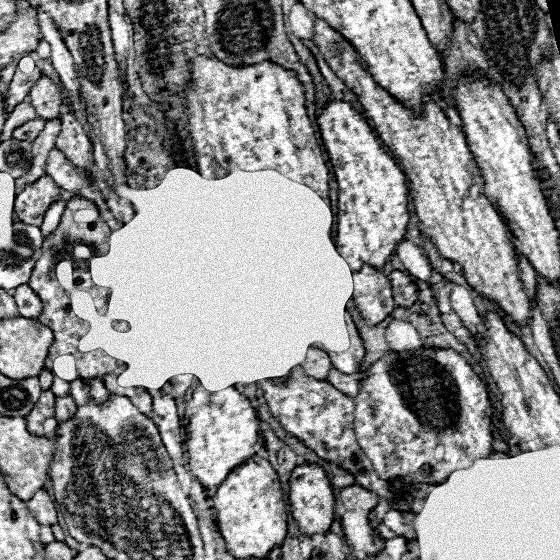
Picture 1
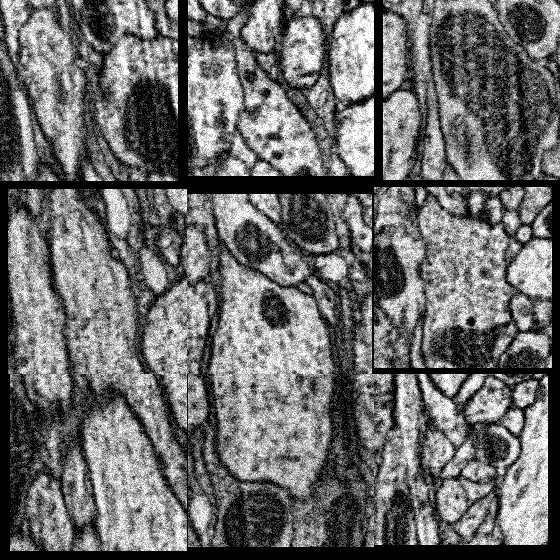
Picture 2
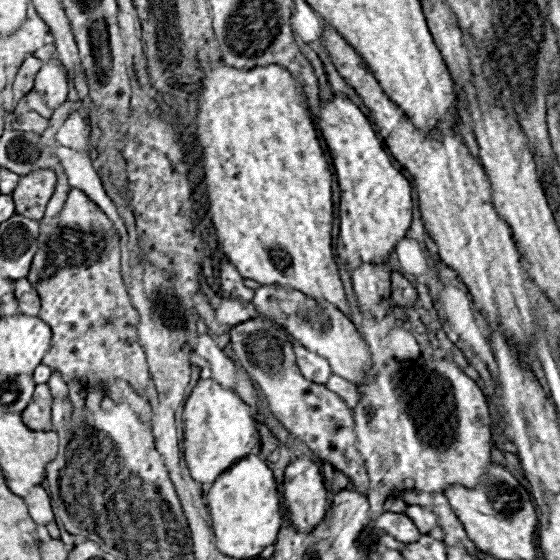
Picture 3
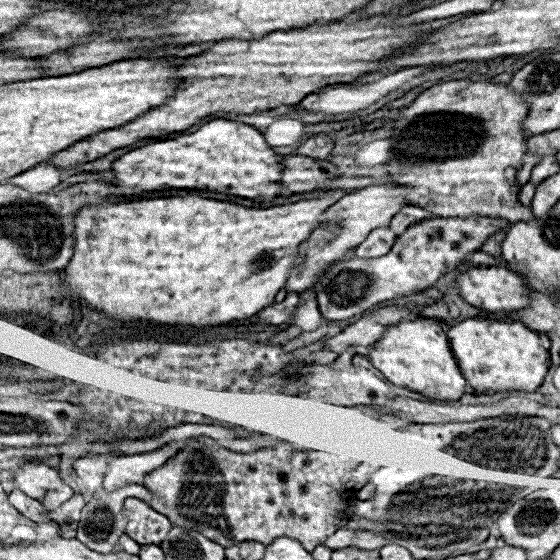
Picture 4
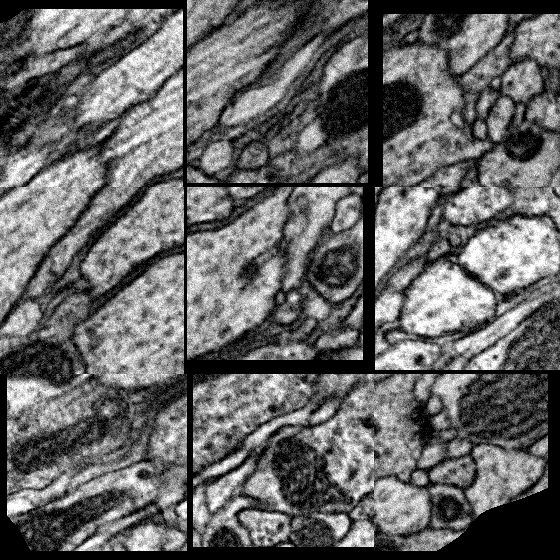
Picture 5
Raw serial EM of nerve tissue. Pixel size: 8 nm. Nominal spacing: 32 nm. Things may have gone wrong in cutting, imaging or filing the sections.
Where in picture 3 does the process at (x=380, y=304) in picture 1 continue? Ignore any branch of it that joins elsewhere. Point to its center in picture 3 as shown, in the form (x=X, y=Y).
(x=372, y=292)

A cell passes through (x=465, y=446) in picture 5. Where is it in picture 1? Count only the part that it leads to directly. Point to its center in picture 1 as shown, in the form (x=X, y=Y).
(x=64, y=406)

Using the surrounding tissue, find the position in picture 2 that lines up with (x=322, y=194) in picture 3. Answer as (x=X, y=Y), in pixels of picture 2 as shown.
(x=219, y=362)

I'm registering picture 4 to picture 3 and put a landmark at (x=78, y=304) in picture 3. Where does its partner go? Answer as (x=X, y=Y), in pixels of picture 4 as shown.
(x=260, y=503)

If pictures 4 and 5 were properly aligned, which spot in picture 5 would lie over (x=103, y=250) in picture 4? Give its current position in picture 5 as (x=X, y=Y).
(x=109, y=351)

